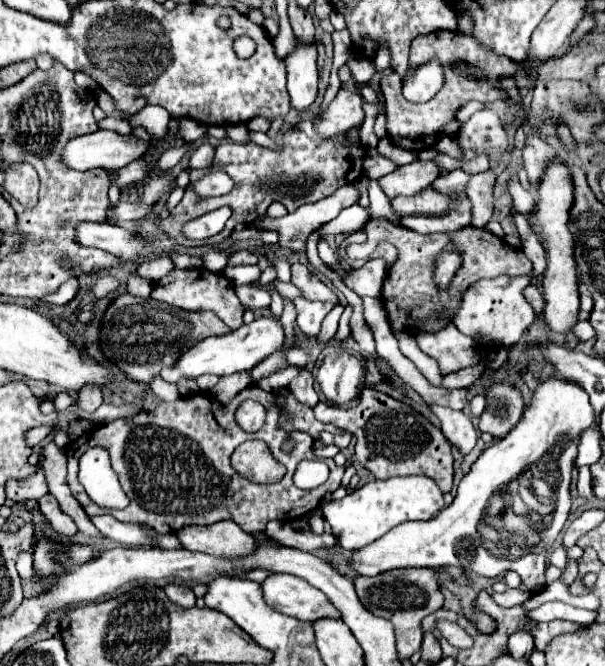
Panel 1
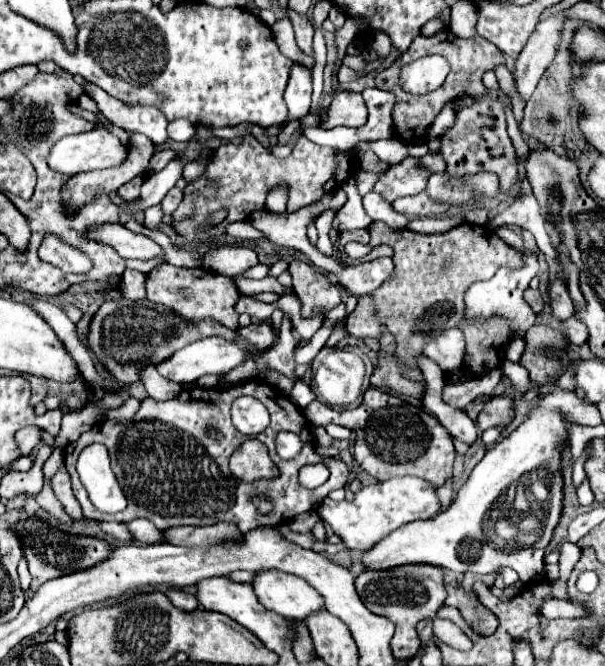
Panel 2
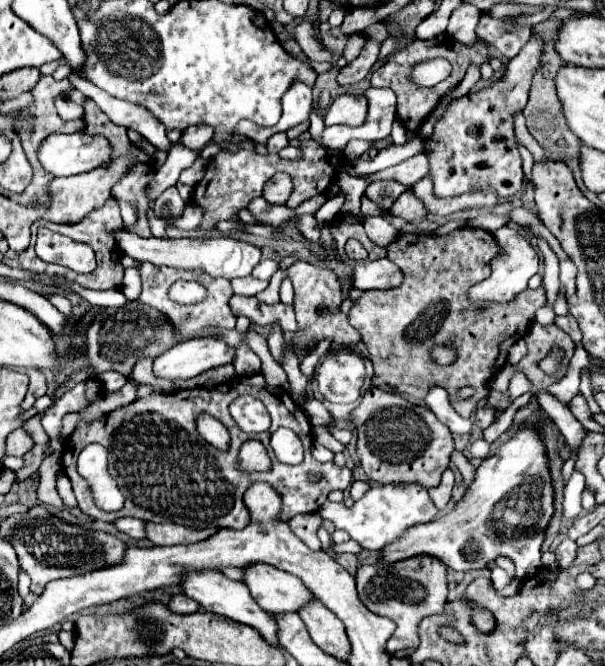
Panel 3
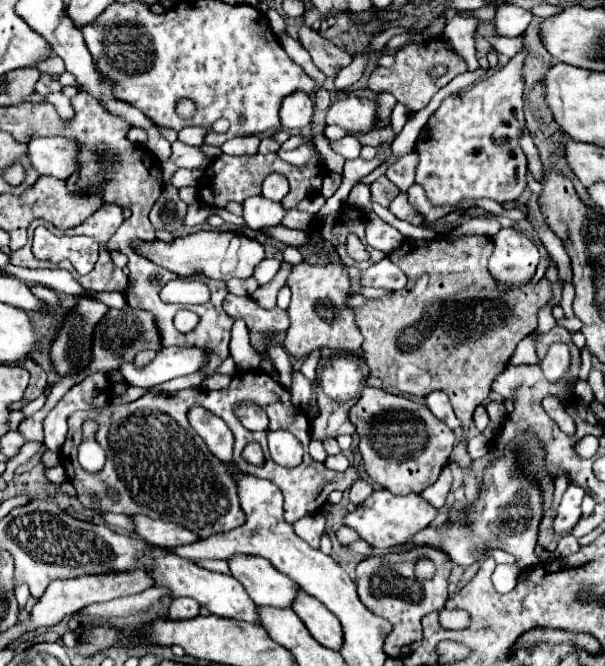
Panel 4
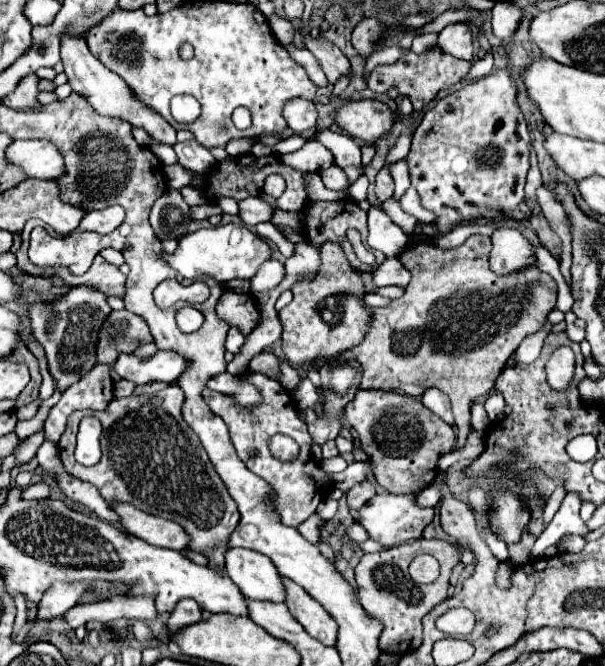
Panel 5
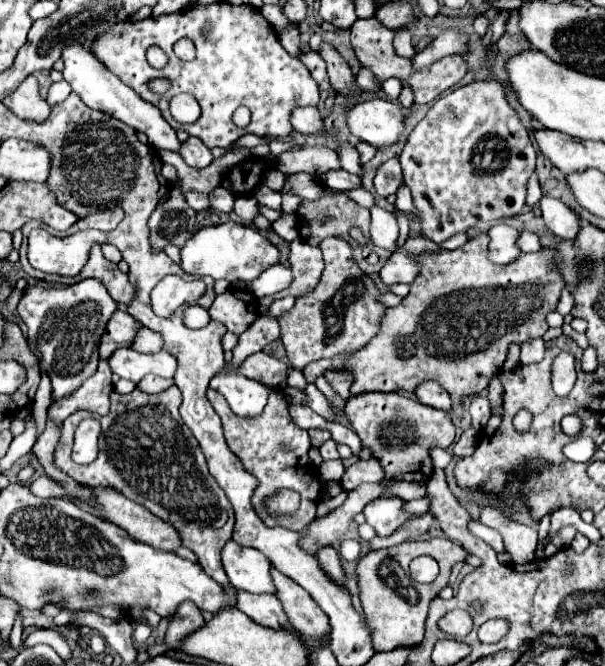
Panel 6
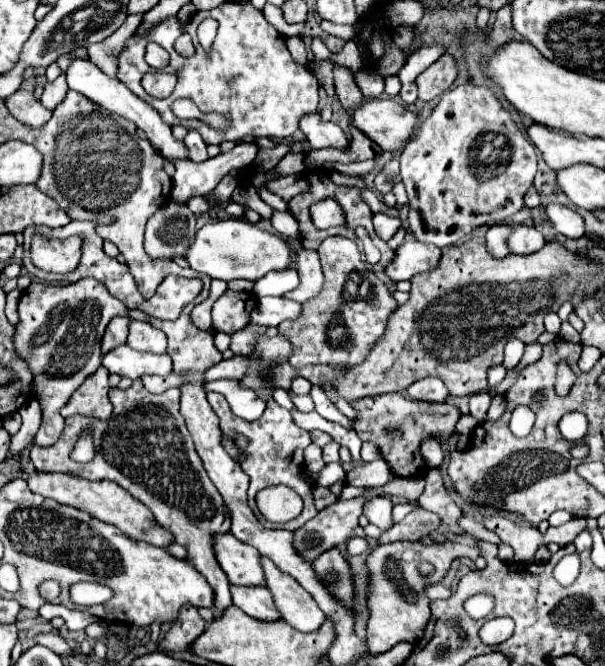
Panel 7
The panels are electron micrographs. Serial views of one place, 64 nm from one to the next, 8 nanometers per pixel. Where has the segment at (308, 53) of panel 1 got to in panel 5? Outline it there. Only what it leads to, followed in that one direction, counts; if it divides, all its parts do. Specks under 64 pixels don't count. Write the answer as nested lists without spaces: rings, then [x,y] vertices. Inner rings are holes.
[[[304,98],[290,100],[284,106],[284,118],[288,120],[290,130],[296,134],[312,130],[312,128],[316,128],[316,120],[318,120],[316,106],[314,106],[314,102],[308,102]]]

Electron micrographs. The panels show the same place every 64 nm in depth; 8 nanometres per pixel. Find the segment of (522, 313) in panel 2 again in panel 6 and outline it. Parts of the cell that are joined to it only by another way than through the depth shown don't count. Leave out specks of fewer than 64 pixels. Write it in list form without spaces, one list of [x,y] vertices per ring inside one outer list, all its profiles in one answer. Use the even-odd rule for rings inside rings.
[[[496,224],[490,228],[490,246],[488,246],[488,256],[494,264],[508,264],[516,260],[520,250],[516,248],[516,236],[518,230],[506,224]]]

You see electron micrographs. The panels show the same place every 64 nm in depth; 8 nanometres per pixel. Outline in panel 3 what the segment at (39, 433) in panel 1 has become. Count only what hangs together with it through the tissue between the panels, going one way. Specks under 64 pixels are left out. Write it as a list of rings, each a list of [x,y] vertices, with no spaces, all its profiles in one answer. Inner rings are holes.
[[[22,428],[14,430],[14,432],[8,436],[8,440],[6,440],[6,452],[8,452],[10,456],[24,456],[28,450],[32,450],[32,446],[34,446],[32,438],[30,438],[28,432],[22,430]]]

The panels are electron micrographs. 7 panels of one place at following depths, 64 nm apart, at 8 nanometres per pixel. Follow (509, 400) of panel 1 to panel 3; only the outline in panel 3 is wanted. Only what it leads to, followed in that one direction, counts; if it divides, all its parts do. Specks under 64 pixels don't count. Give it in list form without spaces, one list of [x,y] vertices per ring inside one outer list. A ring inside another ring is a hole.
[[[484,406],[484,408],[478,408],[478,412],[476,412],[476,424],[484,430],[484,428],[488,428],[496,418],[494,418],[494,412],[496,412],[496,408],[490,408],[490,406]]]

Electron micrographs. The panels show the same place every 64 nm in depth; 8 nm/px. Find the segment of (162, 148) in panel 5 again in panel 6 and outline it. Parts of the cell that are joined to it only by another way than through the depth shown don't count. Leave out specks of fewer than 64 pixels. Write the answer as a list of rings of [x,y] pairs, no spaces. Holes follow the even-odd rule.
[[[228,148],[224,156],[212,160],[212,164],[208,164],[208,168],[188,168],[188,164],[184,164],[184,158],[176,152],[158,152],[162,162],[176,166],[178,170],[178,180],[176,180],[176,188],[186,194],[186,192],[204,192],[210,194],[218,184],[220,184],[220,176],[224,176],[224,172],[228,172],[228,168],[232,168],[232,164],[240,164],[240,160],[244,160],[246,156],[252,156],[252,148]]]

